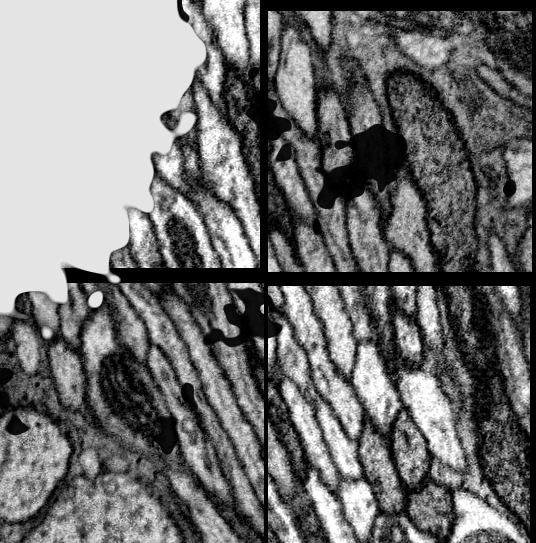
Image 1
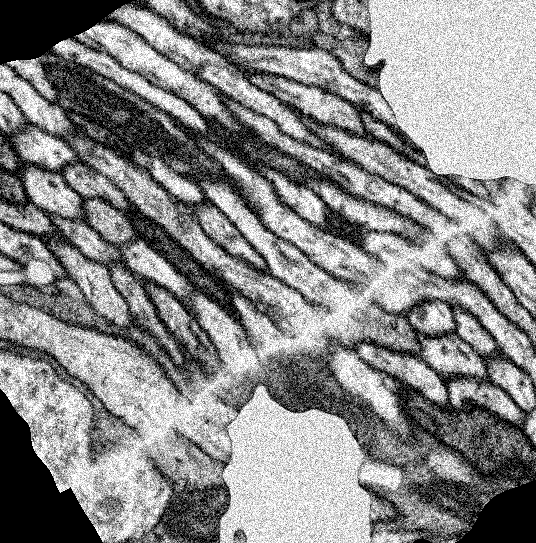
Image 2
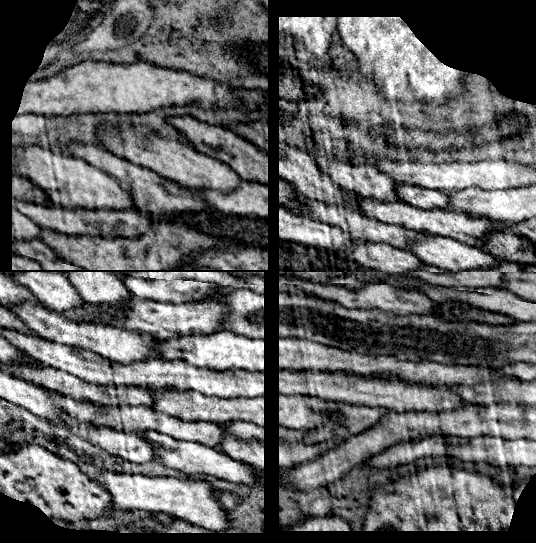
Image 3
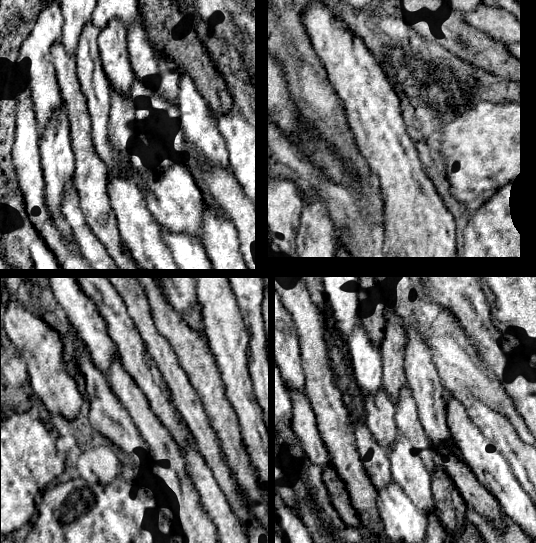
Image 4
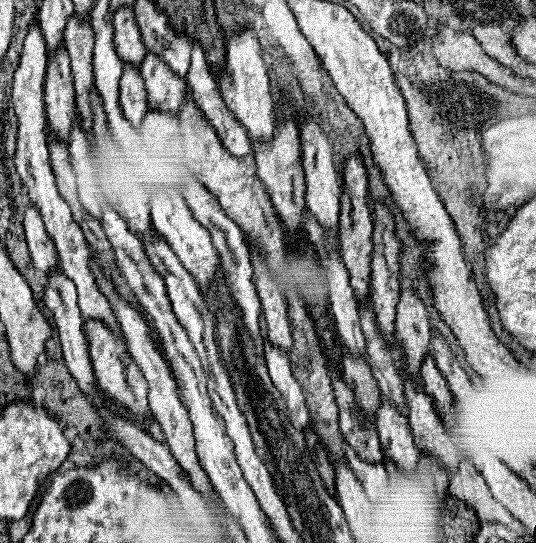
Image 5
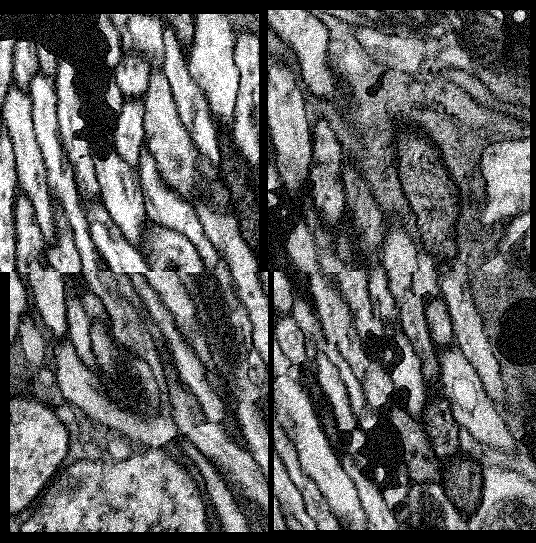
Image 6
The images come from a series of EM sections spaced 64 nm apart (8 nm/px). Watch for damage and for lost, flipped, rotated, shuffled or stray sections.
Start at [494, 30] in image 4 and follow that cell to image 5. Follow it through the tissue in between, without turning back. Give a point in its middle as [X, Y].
[533, 44]

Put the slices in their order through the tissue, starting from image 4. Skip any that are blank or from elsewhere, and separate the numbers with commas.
4, 2, 5, 3, 6, 1

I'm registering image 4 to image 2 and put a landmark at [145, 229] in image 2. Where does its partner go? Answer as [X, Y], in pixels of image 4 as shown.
[347, 378]

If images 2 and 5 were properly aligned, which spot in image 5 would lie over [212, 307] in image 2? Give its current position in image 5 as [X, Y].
[326, 272]

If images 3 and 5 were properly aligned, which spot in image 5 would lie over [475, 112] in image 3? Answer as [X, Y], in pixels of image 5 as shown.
[526, 365]

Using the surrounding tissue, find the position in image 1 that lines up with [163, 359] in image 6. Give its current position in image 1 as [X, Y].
[163, 372]

